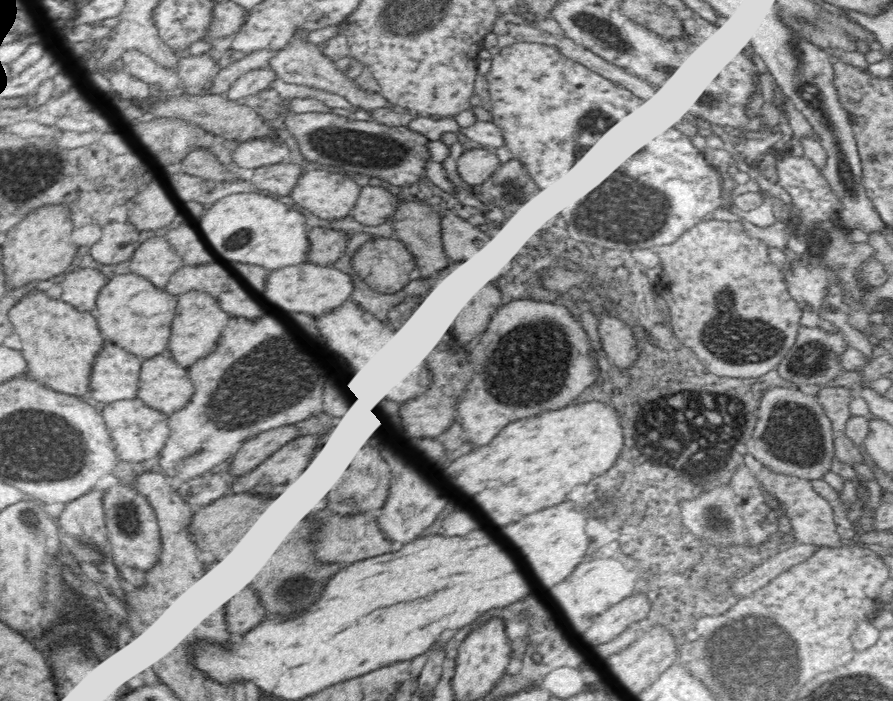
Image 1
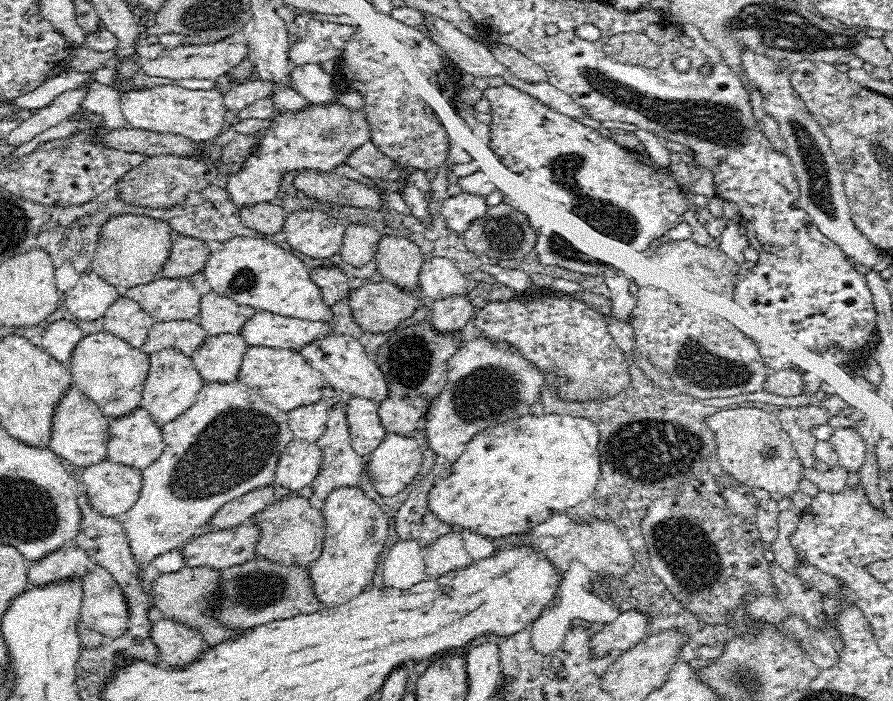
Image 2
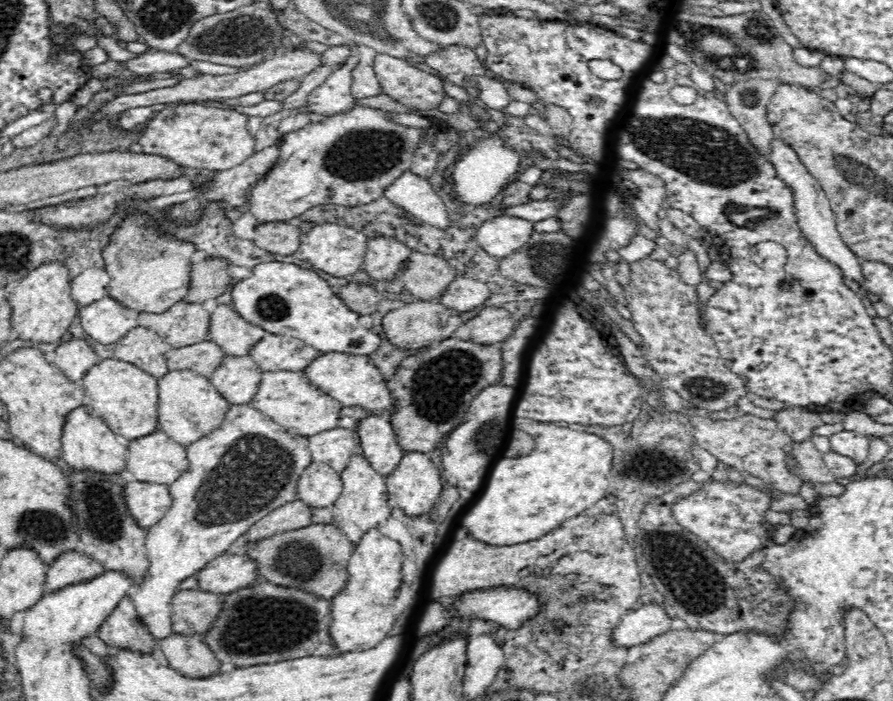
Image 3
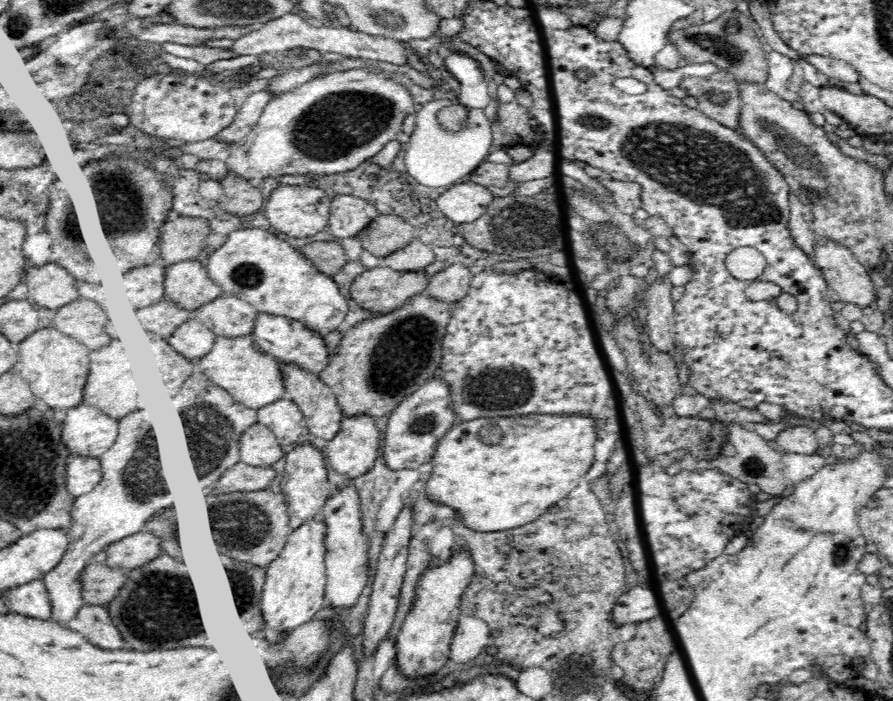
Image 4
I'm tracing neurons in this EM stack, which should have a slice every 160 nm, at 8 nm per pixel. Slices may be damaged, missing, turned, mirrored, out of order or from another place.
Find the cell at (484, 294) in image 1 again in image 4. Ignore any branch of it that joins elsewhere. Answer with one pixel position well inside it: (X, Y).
(451, 285)

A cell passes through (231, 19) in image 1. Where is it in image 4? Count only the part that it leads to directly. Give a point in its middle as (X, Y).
(282, 34)

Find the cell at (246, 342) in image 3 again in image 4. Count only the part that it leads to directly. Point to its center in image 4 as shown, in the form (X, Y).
(186, 283)

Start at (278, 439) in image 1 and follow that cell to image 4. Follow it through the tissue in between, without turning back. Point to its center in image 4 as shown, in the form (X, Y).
(243, 477)

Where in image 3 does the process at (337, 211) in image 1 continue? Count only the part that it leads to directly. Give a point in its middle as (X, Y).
(330, 246)

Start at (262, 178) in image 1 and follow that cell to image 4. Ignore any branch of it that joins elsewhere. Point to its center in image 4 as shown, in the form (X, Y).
(241, 198)

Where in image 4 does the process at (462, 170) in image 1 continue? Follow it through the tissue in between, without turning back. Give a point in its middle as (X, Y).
(464, 204)

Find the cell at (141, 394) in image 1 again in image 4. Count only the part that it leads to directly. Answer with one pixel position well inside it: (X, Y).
(88, 433)

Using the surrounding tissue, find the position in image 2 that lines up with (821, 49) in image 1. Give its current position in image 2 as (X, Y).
(796, 62)

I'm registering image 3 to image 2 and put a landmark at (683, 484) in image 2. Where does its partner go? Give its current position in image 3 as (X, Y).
(690, 501)

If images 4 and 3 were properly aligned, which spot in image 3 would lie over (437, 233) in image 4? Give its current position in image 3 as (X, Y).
(475, 261)

